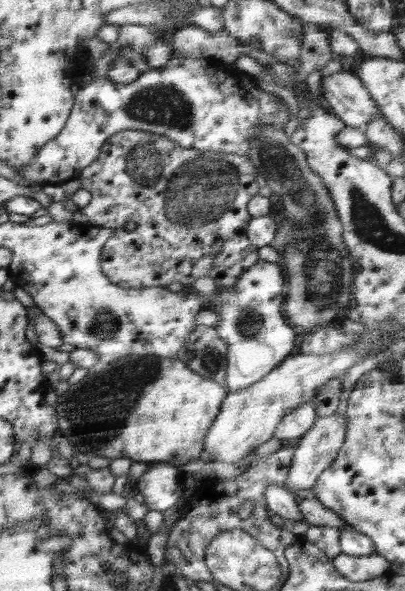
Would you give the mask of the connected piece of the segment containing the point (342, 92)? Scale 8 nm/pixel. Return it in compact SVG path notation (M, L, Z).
M341 71L322 76L320 89L326 106L346 127L364 128L372 118L384 115L358 75Z

